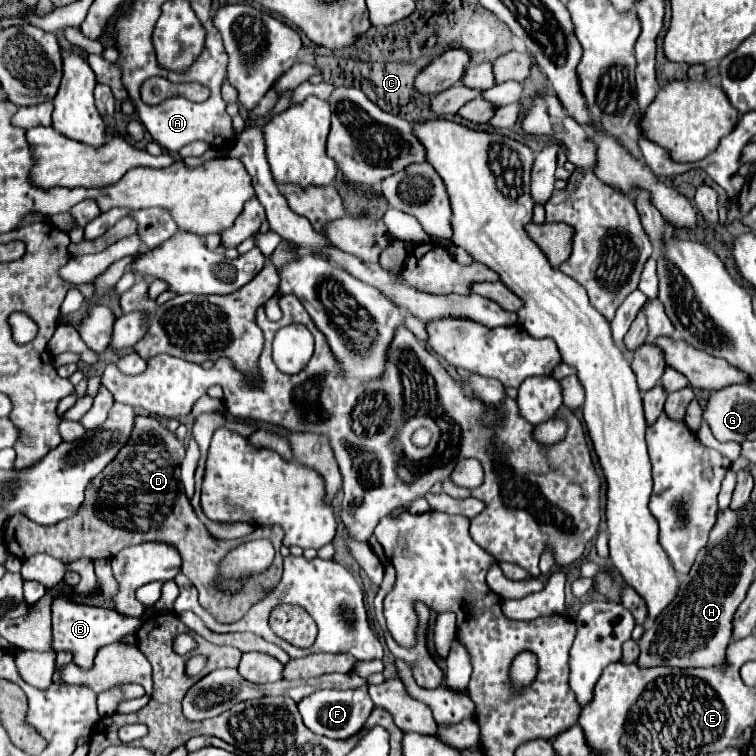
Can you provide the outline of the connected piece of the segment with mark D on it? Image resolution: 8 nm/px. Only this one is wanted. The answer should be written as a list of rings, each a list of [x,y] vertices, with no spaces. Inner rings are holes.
[[[136,417],[136,425],[132,431],[132,439],[130,443],[116,455],[116,459],[104,469],[104,473],[100,473],[100,477],[96,477],[88,489],[86,489],[86,501],[80,507],[78,515],[56,523],[52,527],[42,527],[38,523],[32,523],[28,517],[24,515],[16,515],[4,533],[4,543],[8,547],[8,551],[12,555],[16,555],[18,559],[28,559],[36,553],[46,553],[52,555],[56,559],[60,559],[62,563],[72,563],[76,559],[110,559],[114,557],[120,549],[128,547],[128,545],[136,545],[136,543],[146,543],[146,541],[156,541],[156,543],[168,543],[170,547],[174,547],[180,557],[182,557],[182,573],[194,581],[196,587],[200,587],[200,603],[204,609],[208,609],[214,617],[218,617],[220,621],[236,621],[240,619],[250,603],[256,603],[264,598],[266,593],[279,583],[283,572],[283,557],[280,554],[282,546],[282,529],[276,527],[256,527],[256,531],[248,537],[242,537],[240,541],[216,541],[208,529],[204,529],[202,521],[196,517],[190,499],[186,497],[184,489],[182,489],[182,481],[180,481],[180,463],[184,459],[184,445],[176,439],[174,433],[170,433],[166,427],[160,425],[158,419],[154,417]],[[258,537],[268,537],[274,541],[276,547],[276,560],[265,571],[265,576],[260,578],[252,577],[252,579],[244,579],[242,585],[242,594],[229,595],[219,592],[215,585],[220,577],[220,561],[226,557],[226,553],[230,553],[234,547],[250,541],[250,539],[258,539]]]

